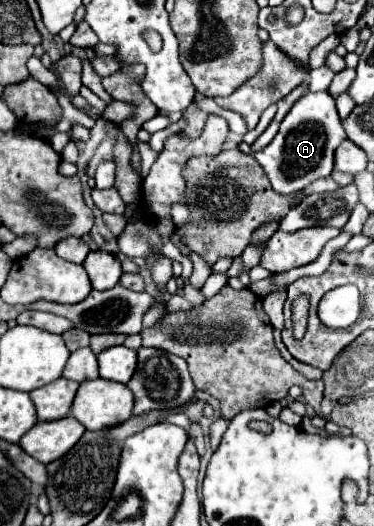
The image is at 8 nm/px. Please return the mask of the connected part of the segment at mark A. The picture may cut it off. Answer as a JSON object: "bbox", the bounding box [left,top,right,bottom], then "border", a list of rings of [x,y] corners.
{"bbox":[253,93,347,195],"border":[[[307,93],[285,115],[275,139],[253,157],[265,169],[271,187],[281,195],[289,195],[321,177],[329,177],[333,171],[333,153],[345,139],[347,135],[341,127],[335,99],[329,93]]]}

